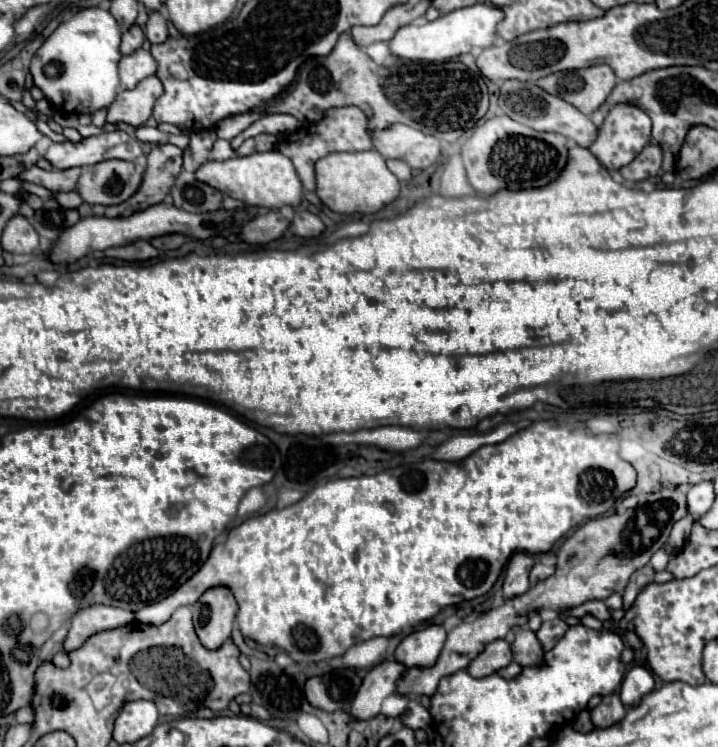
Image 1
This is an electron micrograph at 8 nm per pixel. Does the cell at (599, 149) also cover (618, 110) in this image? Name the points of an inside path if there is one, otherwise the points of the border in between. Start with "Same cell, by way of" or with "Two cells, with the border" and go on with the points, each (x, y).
Same cell, by way of (618, 137)

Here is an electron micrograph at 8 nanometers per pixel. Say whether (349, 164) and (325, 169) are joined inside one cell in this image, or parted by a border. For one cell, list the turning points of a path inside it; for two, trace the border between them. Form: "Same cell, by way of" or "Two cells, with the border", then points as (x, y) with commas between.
Same cell, by way of (337, 171)

